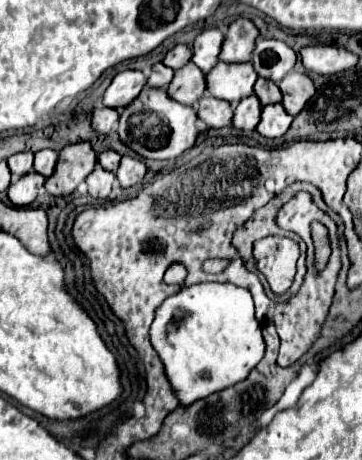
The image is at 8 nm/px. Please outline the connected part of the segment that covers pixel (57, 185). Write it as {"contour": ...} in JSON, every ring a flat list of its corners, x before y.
{"contour":[[88,142,70,144,60,152,56,172,46,178,46,192,52,196,68,196,96,168,96,154]]}

